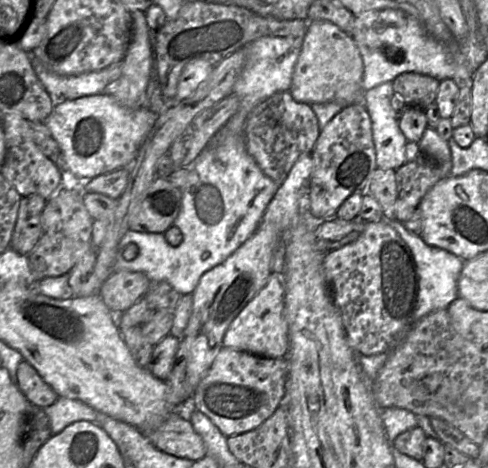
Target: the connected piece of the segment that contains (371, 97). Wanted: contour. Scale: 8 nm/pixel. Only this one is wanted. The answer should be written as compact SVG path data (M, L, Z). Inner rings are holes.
M385 82L381 85L378 85L366 92L364 92L362 104L366 108L372 124L372 137L376 153L376 166L379 169L392 169L396 170L406 163L405 156L405 145L408 142L401 132L398 120L395 117L395 114L391 108L390 100L394 95L392 82Z

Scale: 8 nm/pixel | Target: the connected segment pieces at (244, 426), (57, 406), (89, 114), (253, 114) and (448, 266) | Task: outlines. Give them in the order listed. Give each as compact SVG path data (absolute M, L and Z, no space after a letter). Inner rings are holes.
M223 347L192 393L200 411L226 437L259 427L284 403L289 363L286 357L269 358Z
M59 397L56 402L43 408L50 420L52 436L59 434L68 425L78 421L96 422L97 411L87 404Z
M108 93L56 100L44 124L58 143L65 162L65 173L79 179L130 167L152 131L159 114L148 106L129 108Z
M284 91L262 101L250 112L245 123L244 138L247 152L263 173L280 186L295 162L302 155L311 153L320 131L311 106L297 102L289 91Z
M393 220L389 223L411 250L417 265L419 289L416 319L436 310L447 309L459 297L457 283L465 260L447 250L428 245L421 236L407 230L402 222Z

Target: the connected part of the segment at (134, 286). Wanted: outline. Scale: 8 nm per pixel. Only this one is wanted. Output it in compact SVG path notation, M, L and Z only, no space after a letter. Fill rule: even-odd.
M114 271L103 282L100 295L110 311L118 316L141 299L151 284L142 272Z

